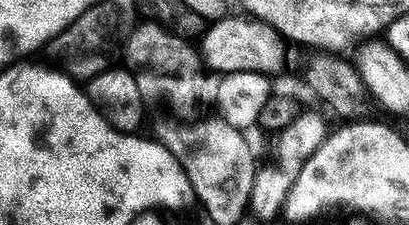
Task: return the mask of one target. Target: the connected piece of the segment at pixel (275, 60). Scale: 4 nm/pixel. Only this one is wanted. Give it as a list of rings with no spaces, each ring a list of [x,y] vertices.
[[[226,16],[212,23],[199,39],[199,53],[210,71],[218,70],[218,75],[235,72],[255,72],[274,76],[285,66],[286,39],[273,26],[260,18]]]

